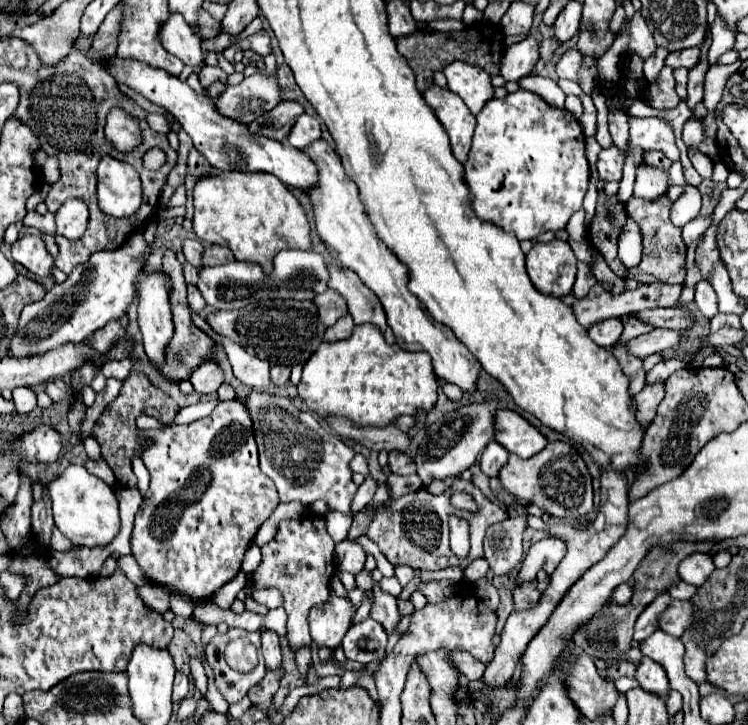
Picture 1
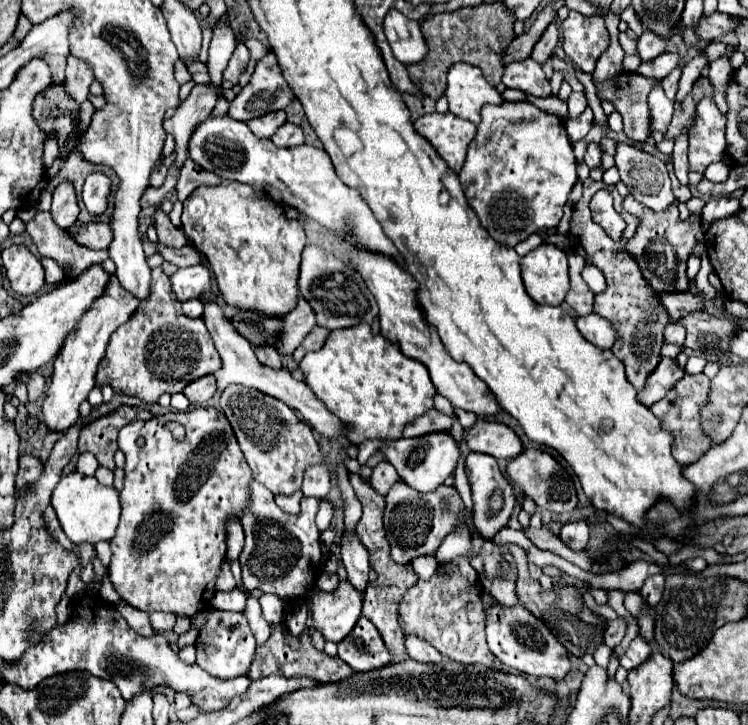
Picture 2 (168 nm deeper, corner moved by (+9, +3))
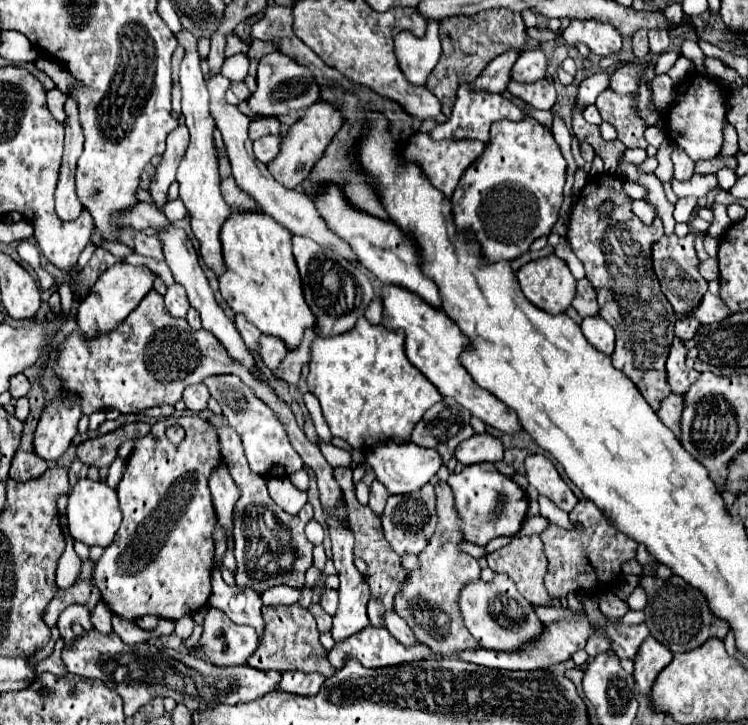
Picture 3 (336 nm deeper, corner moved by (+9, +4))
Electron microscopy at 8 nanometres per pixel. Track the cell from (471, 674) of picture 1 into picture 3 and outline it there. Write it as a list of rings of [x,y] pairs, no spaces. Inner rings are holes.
[[[389,611],[383,615],[383,627],[405,647],[415,645],[415,641],[417,641],[415,635],[411,635],[407,623],[403,623],[403,619],[399,619],[399,615],[395,615],[395,611]]]

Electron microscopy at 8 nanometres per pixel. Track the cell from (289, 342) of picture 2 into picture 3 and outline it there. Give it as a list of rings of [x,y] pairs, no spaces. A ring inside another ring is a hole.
[[[261,335],[257,355],[259,355],[261,363],[273,371],[275,367],[279,367],[281,359],[287,355],[287,347],[283,347],[283,343],[279,343],[277,339],[269,339],[267,335]]]

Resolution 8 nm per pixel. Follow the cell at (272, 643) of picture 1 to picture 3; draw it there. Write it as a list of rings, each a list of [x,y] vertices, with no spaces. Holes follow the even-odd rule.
[[[219,569],[211,575],[211,605],[221,609],[229,619],[233,619],[239,625],[249,625],[259,635],[263,635],[263,615],[261,615],[261,595],[253,589],[241,589],[241,587],[229,587]]]

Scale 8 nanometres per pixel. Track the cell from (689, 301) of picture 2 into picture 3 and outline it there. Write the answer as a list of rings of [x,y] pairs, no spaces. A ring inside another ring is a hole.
[[[707,293],[703,297],[703,303],[699,303],[699,307],[691,313],[691,317],[699,319],[701,323],[717,323],[717,321],[723,321],[731,315],[729,307],[719,299],[719,295],[713,295],[713,293]]]

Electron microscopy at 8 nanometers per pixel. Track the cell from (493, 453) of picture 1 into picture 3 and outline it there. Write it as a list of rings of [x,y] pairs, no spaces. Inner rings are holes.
[[[477,463],[471,467],[463,467],[459,473],[451,473],[447,485],[455,497],[455,511],[461,519],[463,539],[475,545],[485,547],[495,537],[513,537],[527,515],[529,499],[527,493],[507,475],[501,475],[493,463]]]

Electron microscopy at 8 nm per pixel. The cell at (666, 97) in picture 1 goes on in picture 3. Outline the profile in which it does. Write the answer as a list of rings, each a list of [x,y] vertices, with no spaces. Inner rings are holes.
[[[605,89],[599,95],[595,105],[597,105],[603,121],[607,121],[615,127],[617,139],[625,147],[647,149],[647,141],[643,137],[645,127],[643,127],[639,115],[635,115],[635,109],[631,107],[631,101],[633,101],[633,95],[621,97],[621,95],[615,95],[611,89]]]

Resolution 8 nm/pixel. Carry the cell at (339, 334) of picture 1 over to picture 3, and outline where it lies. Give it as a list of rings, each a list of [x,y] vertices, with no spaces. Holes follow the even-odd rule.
[[[305,331],[305,337],[301,339],[301,347],[295,349],[295,351],[291,351],[291,353],[281,361],[281,365],[273,371],[275,379],[285,381],[285,383],[289,383],[289,385],[295,385],[295,383],[299,381],[301,367],[303,367],[305,363],[309,363],[309,345],[311,345],[311,341],[315,339],[315,335],[317,335],[315,331]]]

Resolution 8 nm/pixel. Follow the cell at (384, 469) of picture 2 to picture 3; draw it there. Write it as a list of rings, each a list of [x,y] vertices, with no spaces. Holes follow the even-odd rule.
[[[373,481],[371,485],[371,499],[369,499],[369,507],[371,511],[381,517],[383,515],[383,509],[385,509],[385,503],[387,503],[387,489],[379,483],[379,481]]]

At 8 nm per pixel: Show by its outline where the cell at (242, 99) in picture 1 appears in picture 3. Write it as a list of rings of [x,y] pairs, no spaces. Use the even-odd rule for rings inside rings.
[[[275,51],[265,55],[259,61],[257,91],[247,99],[247,103],[255,113],[283,115],[283,113],[289,113],[291,109],[303,109],[313,105],[319,99],[319,93],[321,93],[321,87],[315,81],[315,75],[305,65],[299,65],[295,59],[283,55],[281,51]]]

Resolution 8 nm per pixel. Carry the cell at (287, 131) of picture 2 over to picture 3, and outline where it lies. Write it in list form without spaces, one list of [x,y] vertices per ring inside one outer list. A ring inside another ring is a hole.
[[[273,135],[273,137],[263,137],[257,139],[253,143],[253,153],[261,163],[269,163],[271,159],[275,159],[275,155],[279,153],[279,143],[281,143],[281,135]]]

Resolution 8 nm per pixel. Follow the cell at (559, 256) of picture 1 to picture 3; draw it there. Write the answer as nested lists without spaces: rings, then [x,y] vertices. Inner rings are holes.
[[[555,255],[535,259],[517,271],[517,281],[523,295],[539,309],[559,315],[575,297],[575,277],[565,261]]]

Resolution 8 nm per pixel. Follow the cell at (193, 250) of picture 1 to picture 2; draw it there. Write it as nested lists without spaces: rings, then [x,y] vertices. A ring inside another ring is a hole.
[[[157,212],[153,218],[155,218],[155,228],[157,228],[159,242],[161,242],[163,246],[183,248],[183,246],[187,244],[187,236],[183,234],[183,230],[175,228],[165,212]]]

